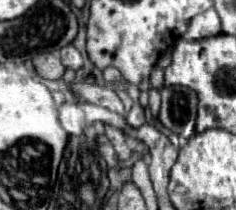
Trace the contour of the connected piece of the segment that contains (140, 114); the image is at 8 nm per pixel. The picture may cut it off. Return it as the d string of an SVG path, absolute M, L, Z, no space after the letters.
M138 102L132 106L132 110L126 114L126 122L130 124L130 126L134 126L134 128L138 128L140 124L144 124L146 122L146 118L144 118L144 110L138 110Z

